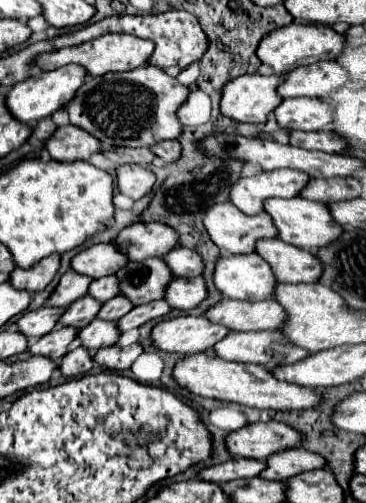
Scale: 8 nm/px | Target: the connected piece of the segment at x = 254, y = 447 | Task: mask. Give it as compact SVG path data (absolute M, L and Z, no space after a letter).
M282 422L250 424L246 428L230 432L226 440L232 456L254 460L266 460L276 452L300 448L302 442L304 438L300 438L300 432Z

